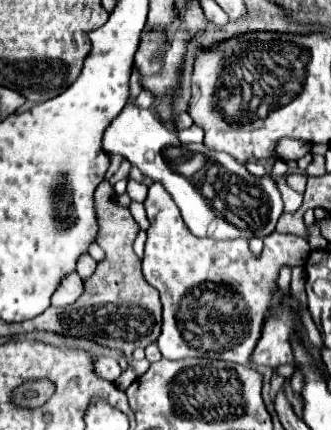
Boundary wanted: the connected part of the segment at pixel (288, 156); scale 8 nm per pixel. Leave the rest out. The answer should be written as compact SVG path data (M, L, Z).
M281 139L277 145L277 155L285 161L297 161L311 149L309 143L297 141L297 139Z

